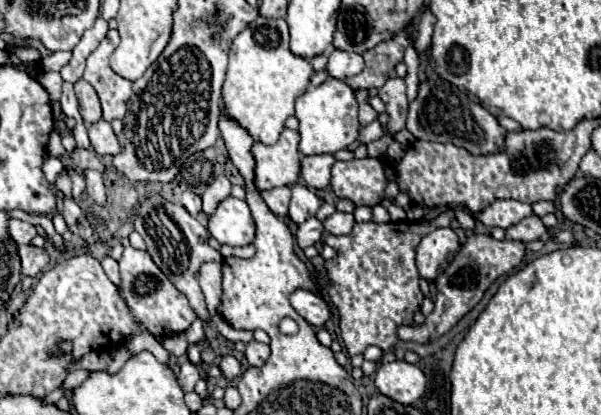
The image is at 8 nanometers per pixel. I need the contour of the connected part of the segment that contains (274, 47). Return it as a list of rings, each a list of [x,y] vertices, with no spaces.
[[[258,16],[242,30],[230,48],[228,72],[222,88],[222,104],[228,116],[236,118],[256,142],[274,144],[288,116],[294,114],[294,100],[304,94],[314,74],[308,58],[290,52],[290,34],[284,18]]]

